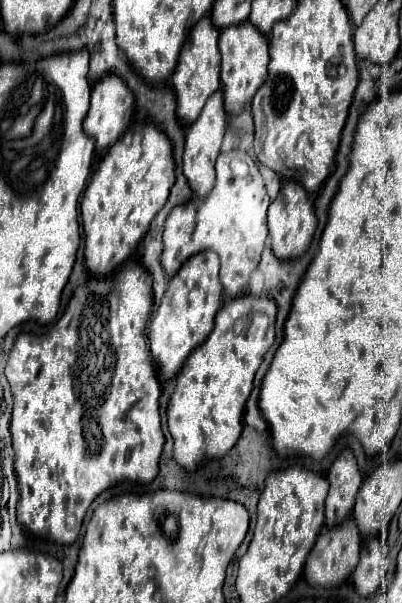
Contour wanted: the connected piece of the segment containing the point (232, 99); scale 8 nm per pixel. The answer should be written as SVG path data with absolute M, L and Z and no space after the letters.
M245 21L245 25L233 25L223 29L219 35L221 53L221 83L223 83L223 107L227 117L239 115L247 103L253 99L255 91L267 81L269 63L269 41Z

